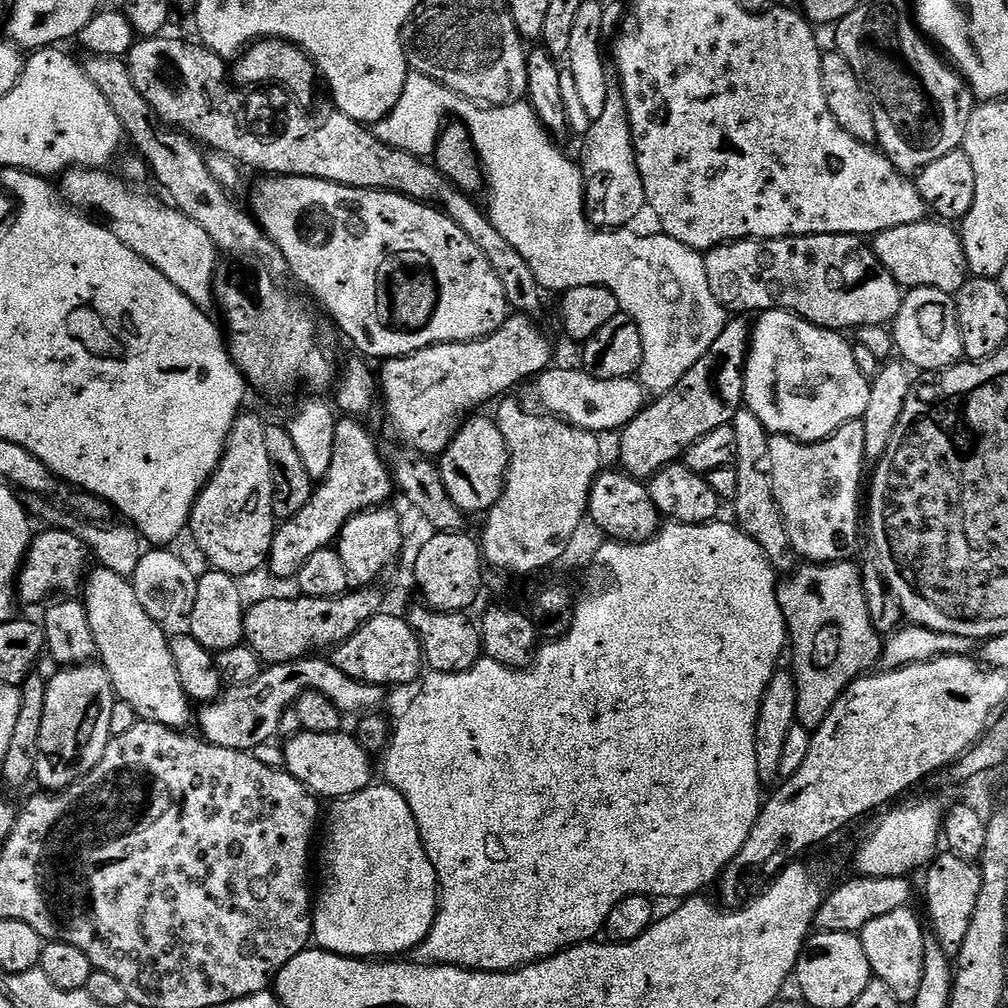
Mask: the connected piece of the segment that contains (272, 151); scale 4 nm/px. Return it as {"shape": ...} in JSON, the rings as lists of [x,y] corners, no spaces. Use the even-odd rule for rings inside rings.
{"shape":[[[140,38],[133,43],[129,50],[126,63],[130,70],[130,78],[134,78],[134,86],[138,86],[138,94],[150,102],[153,110],[160,115],[166,124],[192,137],[197,145],[211,150],[213,153],[229,156],[241,165],[249,164],[252,168],[261,168],[261,173],[273,176],[309,176],[322,178],[326,182],[338,182],[351,188],[373,188],[379,192],[400,192],[412,200],[434,202],[435,207],[445,212],[462,230],[466,230],[466,238],[486,254],[486,262],[494,266],[494,274],[498,274],[498,282],[502,282],[502,290],[508,299],[509,309],[533,318],[539,317],[544,308],[546,293],[544,287],[534,278],[534,270],[526,263],[526,258],[498,234],[494,222],[483,207],[475,204],[473,197],[462,189],[457,188],[452,181],[447,180],[435,163],[403,152],[401,148],[382,142],[376,137],[371,127],[360,124],[345,112],[332,110],[329,116],[320,121],[311,120],[305,109],[292,98],[286,100],[271,100],[268,96],[260,96],[256,104],[243,96],[243,91],[237,90],[230,83],[230,72],[224,64],[225,57],[211,52],[203,43],[187,44],[184,40],[164,40],[165,38]],[[256,108],[256,124],[248,120],[248,115]]]}

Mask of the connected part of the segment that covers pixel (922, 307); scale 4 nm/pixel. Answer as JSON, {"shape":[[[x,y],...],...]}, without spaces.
{"shape":[[[933,288],[911,289],[901,299],[900,309],[890,331],[897,353],[905,356],[913,369],[921,368],[921,373],[938,372],[942,368],[951,368],[963,357],[962,334],[958,330],[958,314],[953,293]]]}

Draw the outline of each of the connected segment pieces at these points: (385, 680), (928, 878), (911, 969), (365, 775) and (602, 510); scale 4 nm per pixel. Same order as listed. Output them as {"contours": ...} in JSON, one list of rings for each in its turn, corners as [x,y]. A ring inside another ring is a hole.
{"contours":[[[[388,610],[370,618],[370,622],[366,622],[362,630],[358,630],[358,634],[331,649],[330,659],[334,666],[338,666],[338,670],[342,670],[350,678],[381,686],[412,683],[415,685],[426,668],[420,635],[408,625],[403,615],[391,616]]],[[[944,850],[928,865],[923,876],[924,902],[932,922],[931,935],[944,949],[959,950],[966,939],[974,906],[978,903],[978,890],[982,890],[980,869],[973,861],[963,860],[955,853]]],[[[911,907],[893,910],[890,914],[882,914],[882,918],[874,918],[874,922],[866,922],[859,932],[862,950],[866,950],[866,962],[870,962],[870,970],[875,979],[886,982],[894,998],[902,1006],[911,1005],[912,999],[922,986],[922,962],[926,962],[926,928],[920,925],[918,917],[912,913]]],[[[301,731],[297,736],[287,737],[283,745],[284,768],[291,776],[298,778],[302,786],[306,786],[309,792],[317,797],[325,798],[329,796],[329,801],[335,802],[344,799],[345,796],[353,796],[362,790],[372,787],[374,777],[372,777],[372,760],[369,749],[363,748],[355,735],[346,734],[347,731],[338,732],[306,732]]],[[[623,470],[601,471],[592,484],[588,499],[588,516],[602,531],[605,537],[626,544],[644,544],[653,540],[662,527],[662,517],[657,512],[648,493],[647,483],[635,480]]]]}

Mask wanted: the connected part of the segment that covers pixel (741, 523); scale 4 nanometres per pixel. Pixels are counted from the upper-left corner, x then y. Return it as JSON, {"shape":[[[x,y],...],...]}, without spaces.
{"shape":[[[741,408],[740,413],[731,422],[734,434],[738,434],[738,450],[736,451],[736,463],[734,465],[738,474],[738,490],[734,507],[736,507],[735,523],[766,554],[766,558],[772,563],[773,568],[780,574],[791,574],[798,567],[798,557],[792,551],[790,534],[786,534],[786,526],[782,514],[778,510],[778,502],[774,498],[774,478],[772,477],[772,451],[770,442],[772,436],[754,418],[754,414],[748,408]]]}

